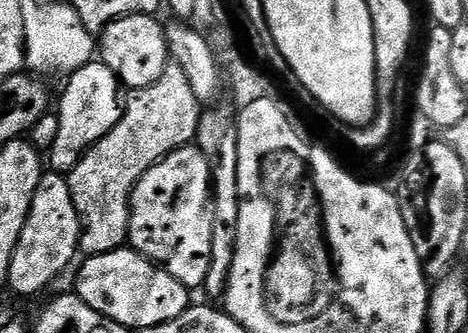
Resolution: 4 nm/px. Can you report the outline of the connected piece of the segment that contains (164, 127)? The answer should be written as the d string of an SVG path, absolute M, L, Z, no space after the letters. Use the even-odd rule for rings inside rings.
M169 62L154 85L133 90L129 95L132 96L127 96L123 104L118 125L98 140L66 175L80 218L80 251L85 256L118 251L128 243L132 191L138 181L158 161L189 146L198 133L202 105L194 97L186 73L176 63Z

